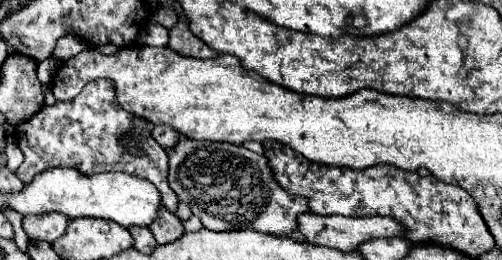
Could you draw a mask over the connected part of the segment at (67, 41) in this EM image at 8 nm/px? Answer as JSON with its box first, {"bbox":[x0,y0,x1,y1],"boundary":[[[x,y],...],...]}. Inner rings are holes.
{"bbox":[52,36,86,62],"boundary":[[[62,36],[62,38],[58,40],[54,52],[52,52],[52,58],[54,58],[54,60],[60,60],[60,62],[66,62],[66,60],[70,60],[72,56],[80,54],[84,48],[86,48],[84,40],[78,40],[76,36]]]}

